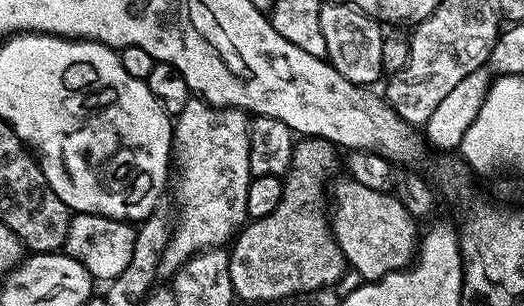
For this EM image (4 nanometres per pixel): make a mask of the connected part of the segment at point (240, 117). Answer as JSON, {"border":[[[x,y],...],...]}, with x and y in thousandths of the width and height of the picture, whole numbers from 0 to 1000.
{"border":[[[366,320],[359,333],[359,346],[351,346],[351,359],[330,395],[332,408],[332,467],[328,474],[328,523],[334,539],[340,536],[347,552],[340,562],[340,719],[330,722],[328,755],[324,765],[324,788],[313,817],[313,843],[302,873],[303,905],[324,908],[332,892],[347,873],[351,856],[359,856],[378,824],[393,824],[401,810],[426,807],[433,791],[445,788],[450,761],[471,729],[473,709],[469,690],[473,686],[473,608],[479,595],[477,533],[473,529],[473,503],[477,480],[473,477],[473,451],[477,448],[477,399],[479,382],[464,366],[458,353],[412,353],[406,340],[393,337],[391,327]]]}

